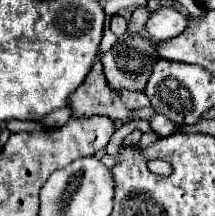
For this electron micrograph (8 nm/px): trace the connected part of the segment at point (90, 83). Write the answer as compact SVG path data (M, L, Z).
M96 61L90 73L86 75L84 83L70 95L68 107L74 117L92 117L92 115L104 115L108 119L150 119L154 115L154 109L140 109L130 115L130 111L122 105L120 95L114 93L104 79L102 63Z

